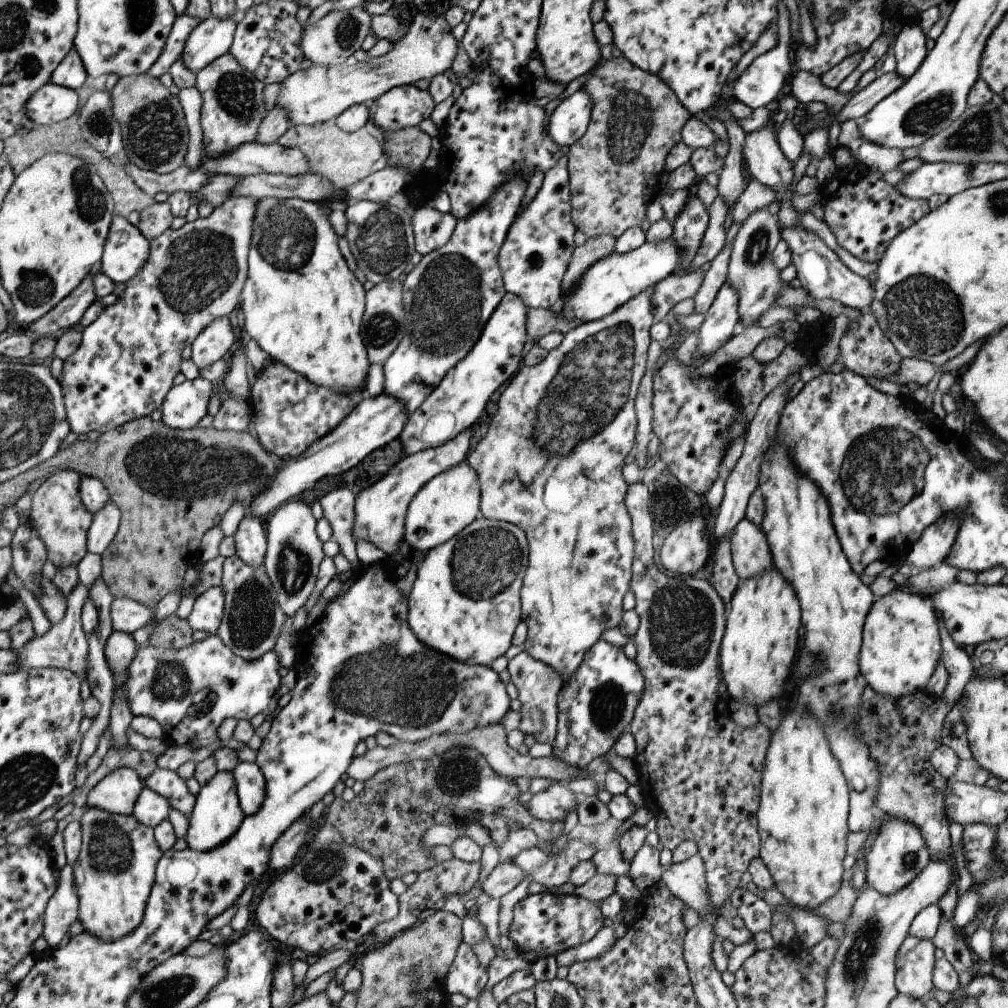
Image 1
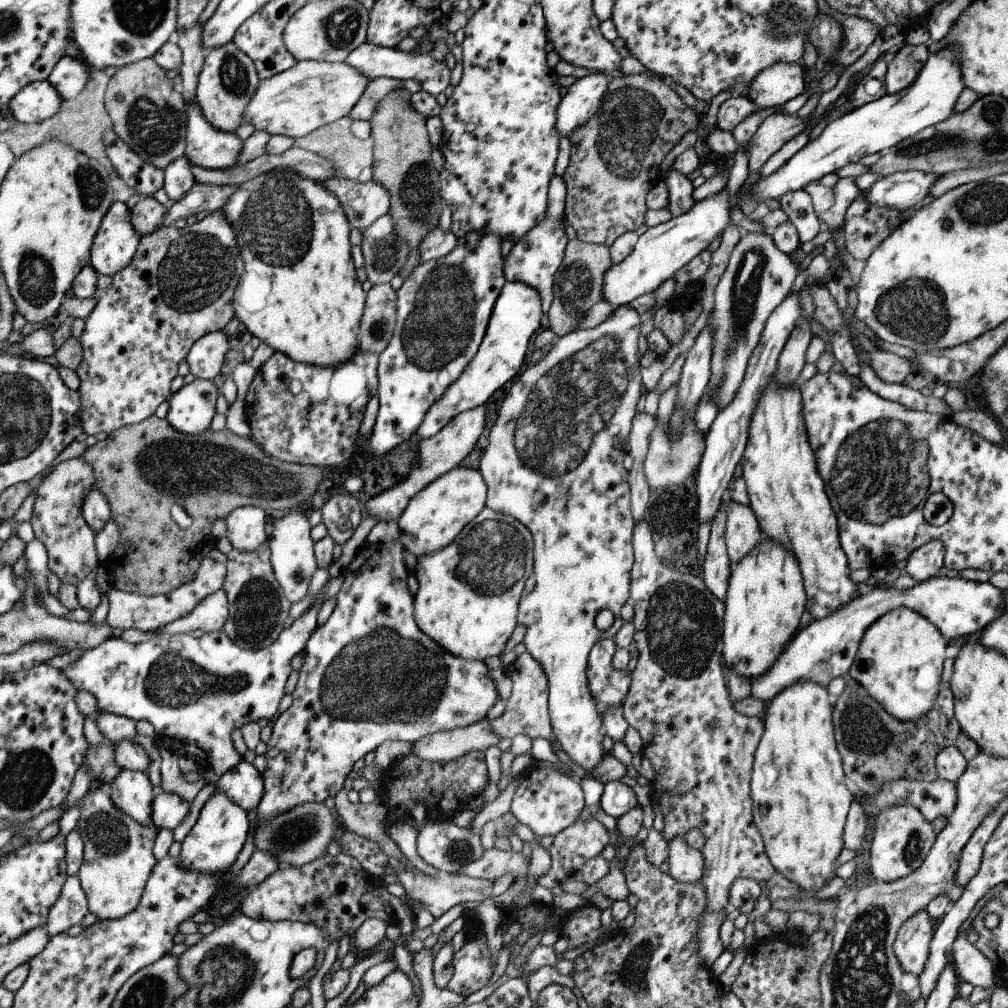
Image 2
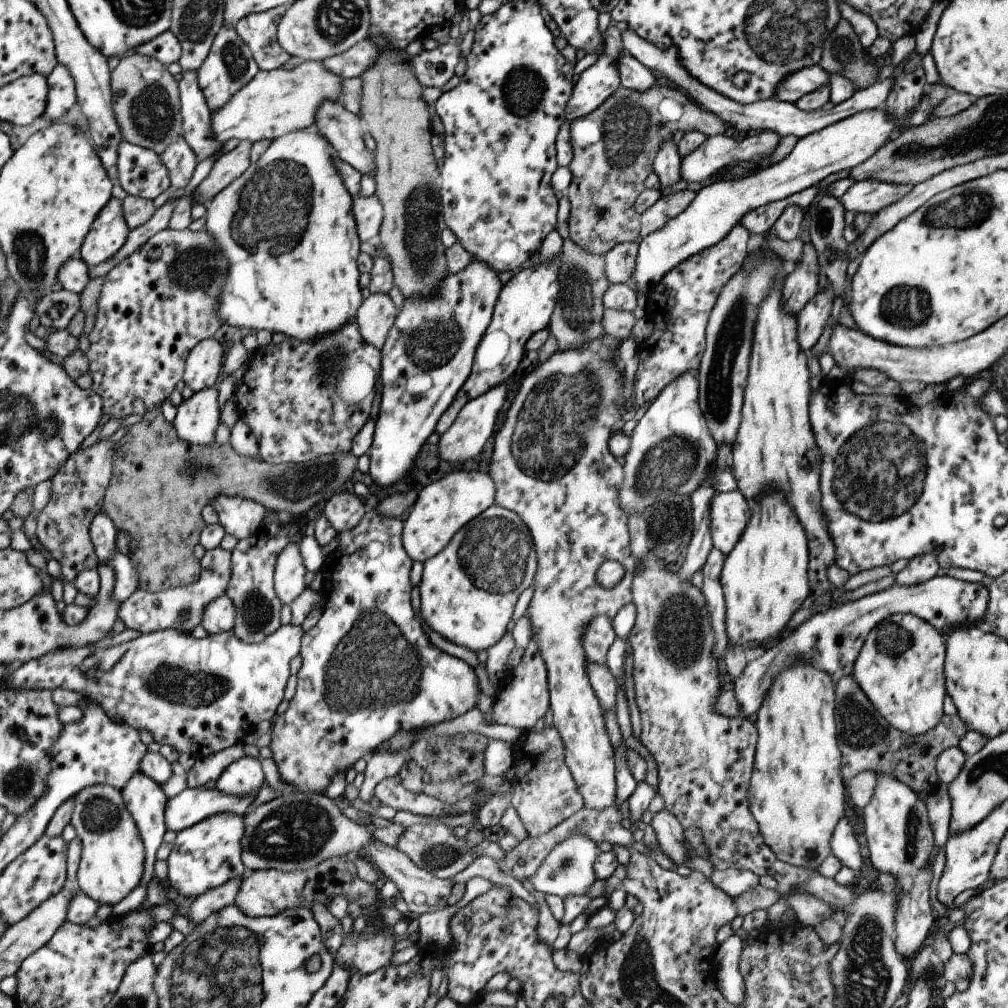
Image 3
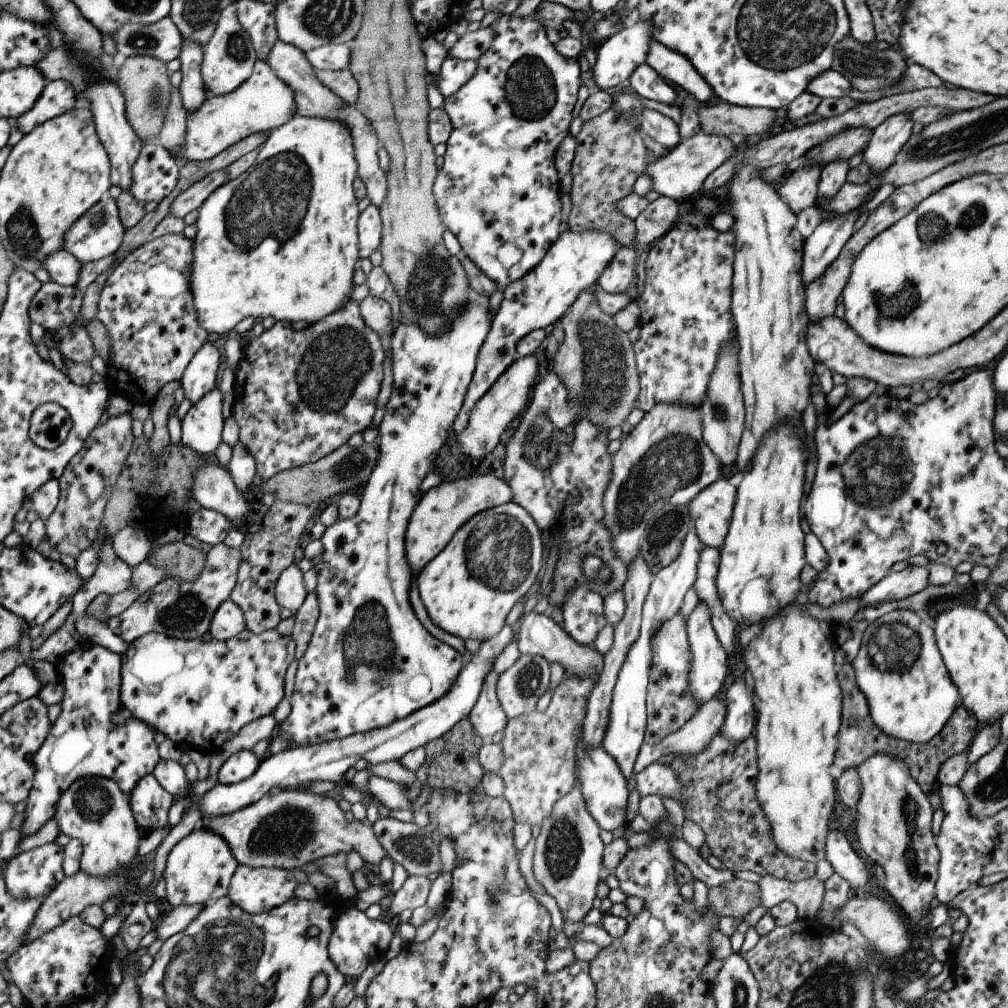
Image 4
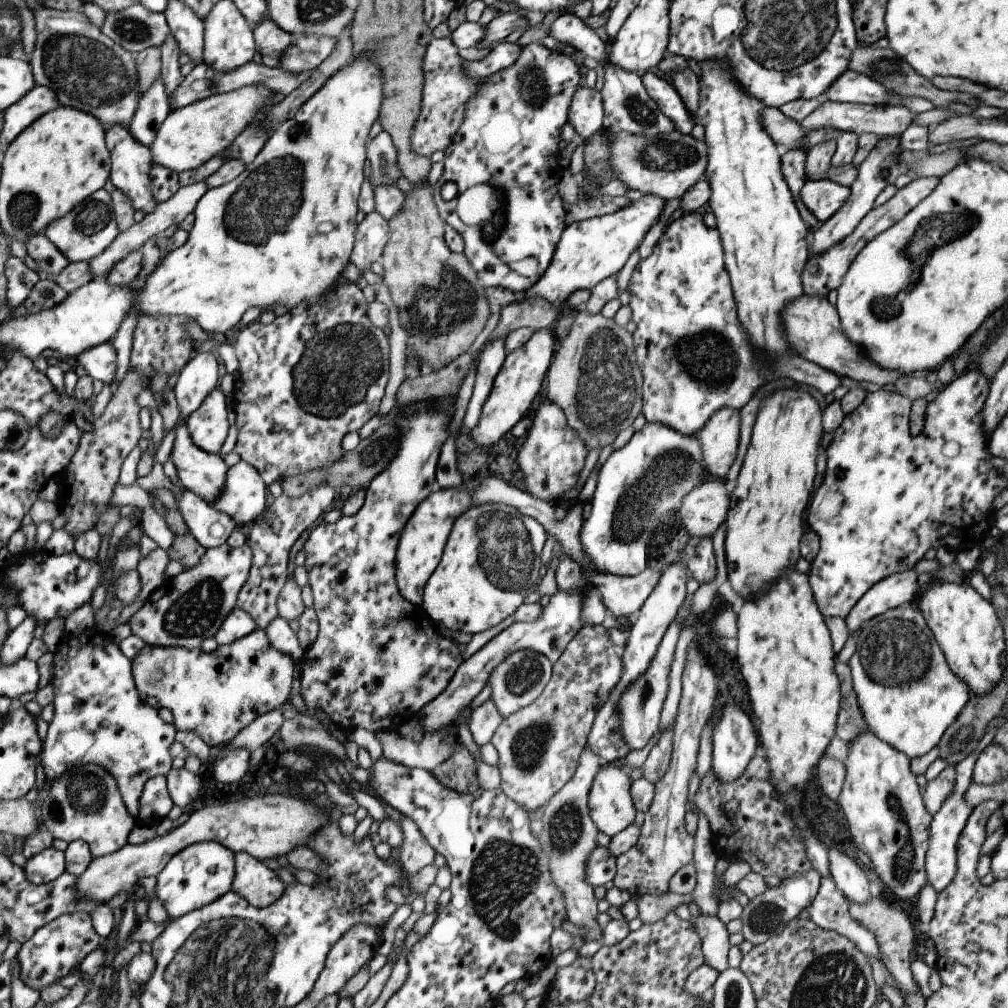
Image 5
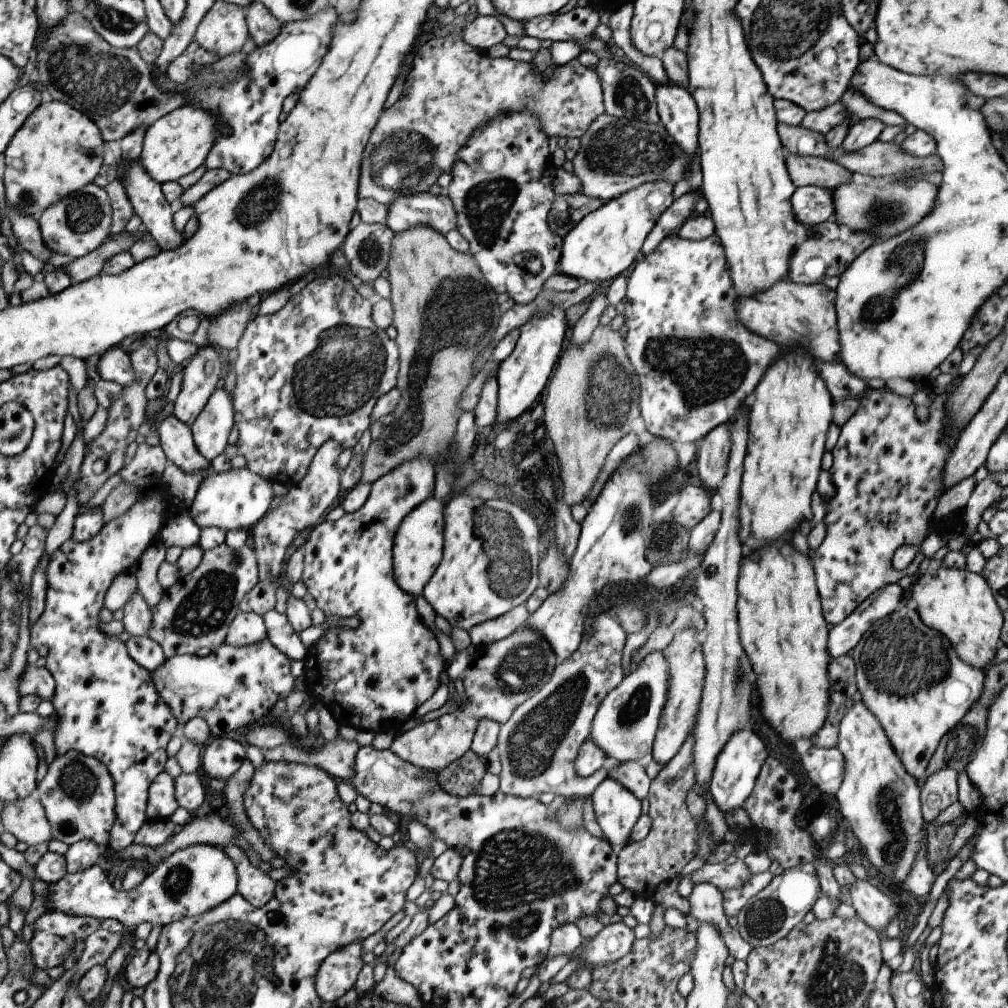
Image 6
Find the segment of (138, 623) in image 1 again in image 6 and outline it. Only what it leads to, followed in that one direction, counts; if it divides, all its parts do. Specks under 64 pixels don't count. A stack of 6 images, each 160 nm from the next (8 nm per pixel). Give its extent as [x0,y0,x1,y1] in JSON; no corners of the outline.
[145,542,262,659]

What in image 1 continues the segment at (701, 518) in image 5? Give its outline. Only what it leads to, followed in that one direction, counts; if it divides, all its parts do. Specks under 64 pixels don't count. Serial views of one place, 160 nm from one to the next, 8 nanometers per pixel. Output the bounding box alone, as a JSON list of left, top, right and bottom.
[730,518,772,582]

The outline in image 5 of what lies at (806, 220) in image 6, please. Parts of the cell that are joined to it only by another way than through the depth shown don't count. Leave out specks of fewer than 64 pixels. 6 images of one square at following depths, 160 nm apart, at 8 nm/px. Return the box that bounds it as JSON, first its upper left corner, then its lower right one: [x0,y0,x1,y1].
[799,178,849,224]

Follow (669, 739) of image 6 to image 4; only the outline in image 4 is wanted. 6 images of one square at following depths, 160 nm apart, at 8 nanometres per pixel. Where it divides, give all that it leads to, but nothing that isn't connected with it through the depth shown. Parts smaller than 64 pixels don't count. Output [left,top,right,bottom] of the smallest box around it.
[635,761,683,802]

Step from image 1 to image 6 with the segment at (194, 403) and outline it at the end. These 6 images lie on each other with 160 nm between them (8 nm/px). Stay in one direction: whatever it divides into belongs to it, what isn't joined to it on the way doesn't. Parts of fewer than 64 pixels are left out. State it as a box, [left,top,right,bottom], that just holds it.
[188,388,233,462]

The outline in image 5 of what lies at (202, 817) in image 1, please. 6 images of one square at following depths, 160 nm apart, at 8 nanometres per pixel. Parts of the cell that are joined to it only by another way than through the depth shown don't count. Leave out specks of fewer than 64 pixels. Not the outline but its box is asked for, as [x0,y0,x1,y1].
[152,841,234,919]

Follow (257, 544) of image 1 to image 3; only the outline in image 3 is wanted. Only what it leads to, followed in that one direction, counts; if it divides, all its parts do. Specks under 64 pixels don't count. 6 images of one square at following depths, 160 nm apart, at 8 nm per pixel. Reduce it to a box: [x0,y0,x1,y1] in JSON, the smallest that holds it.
[209,494,265,540]

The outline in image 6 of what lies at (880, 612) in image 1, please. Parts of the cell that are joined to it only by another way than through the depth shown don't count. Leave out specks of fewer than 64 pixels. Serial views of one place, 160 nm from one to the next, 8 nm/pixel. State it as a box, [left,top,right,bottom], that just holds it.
[851,604,984,779]

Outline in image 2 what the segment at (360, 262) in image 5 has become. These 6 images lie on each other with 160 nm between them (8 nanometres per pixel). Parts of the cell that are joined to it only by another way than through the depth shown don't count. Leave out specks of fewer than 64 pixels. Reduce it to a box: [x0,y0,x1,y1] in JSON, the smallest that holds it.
[318,175,390,230]

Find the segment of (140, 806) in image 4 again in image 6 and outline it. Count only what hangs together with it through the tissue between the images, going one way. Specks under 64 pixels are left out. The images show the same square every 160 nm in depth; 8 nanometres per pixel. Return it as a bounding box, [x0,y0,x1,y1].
[145,772,177,821]

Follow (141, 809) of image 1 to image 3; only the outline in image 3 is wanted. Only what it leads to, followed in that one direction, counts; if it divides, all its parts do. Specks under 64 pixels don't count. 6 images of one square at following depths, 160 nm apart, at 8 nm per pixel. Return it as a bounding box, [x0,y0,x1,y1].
[164,787,255,833]

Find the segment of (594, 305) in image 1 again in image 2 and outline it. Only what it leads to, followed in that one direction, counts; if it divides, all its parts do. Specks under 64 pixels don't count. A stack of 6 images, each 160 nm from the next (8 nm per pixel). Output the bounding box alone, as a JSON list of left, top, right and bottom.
[602,188,732,309]

